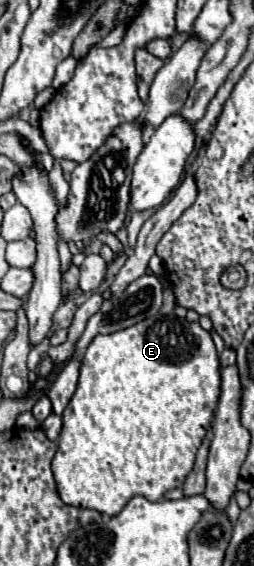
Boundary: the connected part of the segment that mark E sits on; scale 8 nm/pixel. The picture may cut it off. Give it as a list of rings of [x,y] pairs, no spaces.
[[[158,313],[154,319],[144,319],[134,327],[110,335],[96,335],[82,357],[78,389],[64,409],[64,427],[52,459],[58,495],[68,505],[96,509],[112,517],[134,495],[158,501],[166,491],[182,487],[194,467],[198,445],[210,427],[218,397],[218,353],[210,333],[198,323]]]

